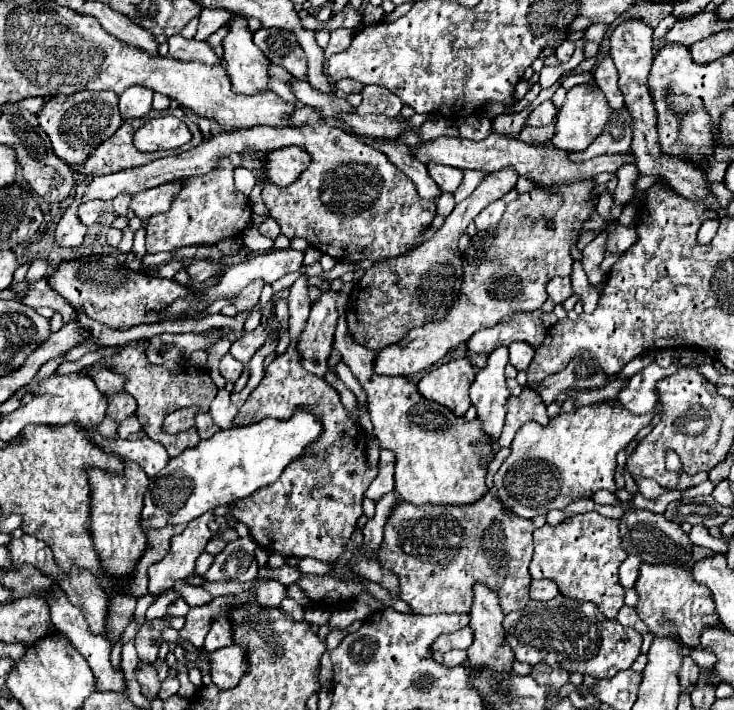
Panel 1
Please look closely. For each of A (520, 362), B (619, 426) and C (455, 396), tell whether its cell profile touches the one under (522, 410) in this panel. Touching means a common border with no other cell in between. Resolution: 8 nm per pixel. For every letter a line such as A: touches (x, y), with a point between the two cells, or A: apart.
A: apart
B: touches (525, 424)
C: apart

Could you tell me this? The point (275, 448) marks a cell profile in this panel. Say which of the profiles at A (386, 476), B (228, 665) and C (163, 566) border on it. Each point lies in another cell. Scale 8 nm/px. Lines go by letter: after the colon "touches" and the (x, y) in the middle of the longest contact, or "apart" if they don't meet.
A: apart
B: apart
C: touches (199, 515)

